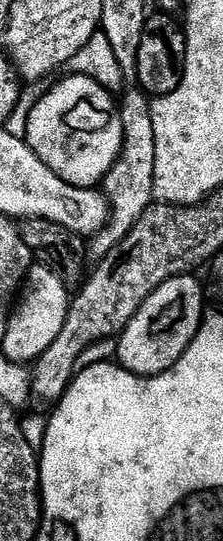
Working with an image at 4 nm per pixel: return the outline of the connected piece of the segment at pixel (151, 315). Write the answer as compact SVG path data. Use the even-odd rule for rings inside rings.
M194 275L169 277L122 330L118 341L117 364L140 377L154 377L166 373L184 355L202 325L204 308L204 285Z

